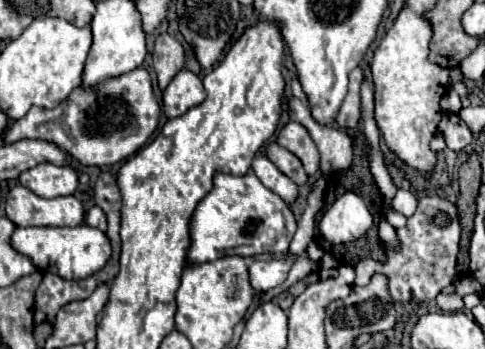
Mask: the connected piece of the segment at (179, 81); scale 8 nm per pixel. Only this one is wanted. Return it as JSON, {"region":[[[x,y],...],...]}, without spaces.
{"region":[[[180,70],[170,82],[170,86],[164,90],[162,110],[168,118],[176,118],[188,112],[190,108],[198,106],[204,98],[206,92],[202,80],[190,70]]]}

